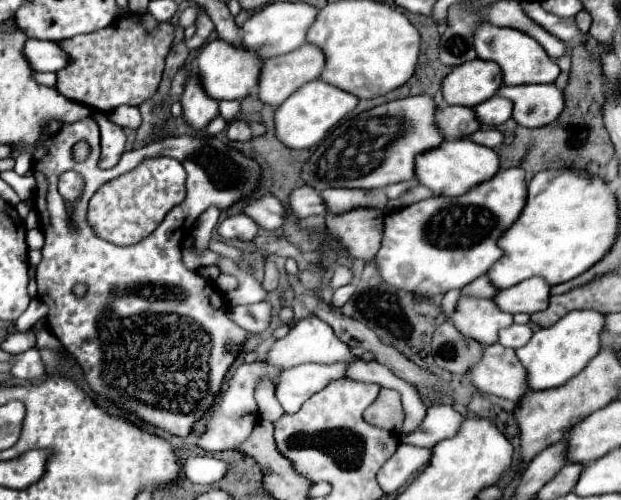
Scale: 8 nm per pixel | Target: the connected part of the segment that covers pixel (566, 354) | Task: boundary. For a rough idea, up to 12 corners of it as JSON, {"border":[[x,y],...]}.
{"border":[[575,310],[517,358],[531,390],[561,386],[599,352],[603,316]]}

